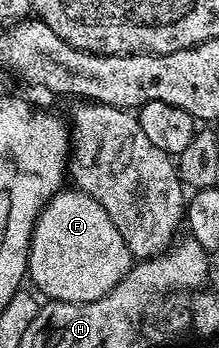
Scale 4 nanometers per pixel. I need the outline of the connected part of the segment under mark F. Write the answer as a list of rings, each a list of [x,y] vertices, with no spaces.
[[[63,190],[43,206],[30,234],[28,280],[43,297],[46,295],[47,301],[96,302],[122,281],[130,267],[128,246],[120,238],[116,222],[108,218],[108,210],[96,198],[77,190]]]

